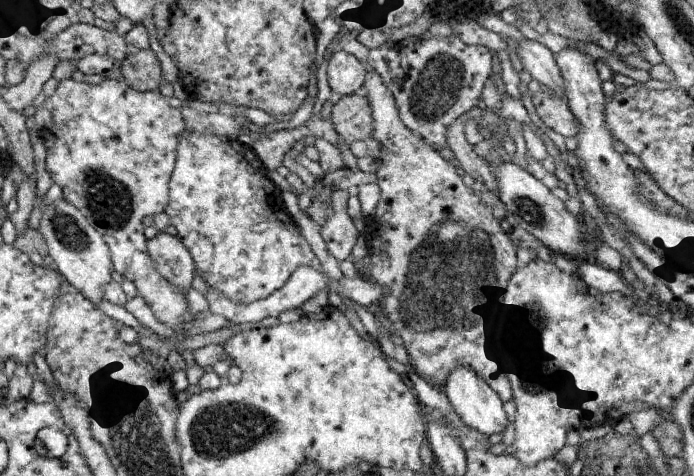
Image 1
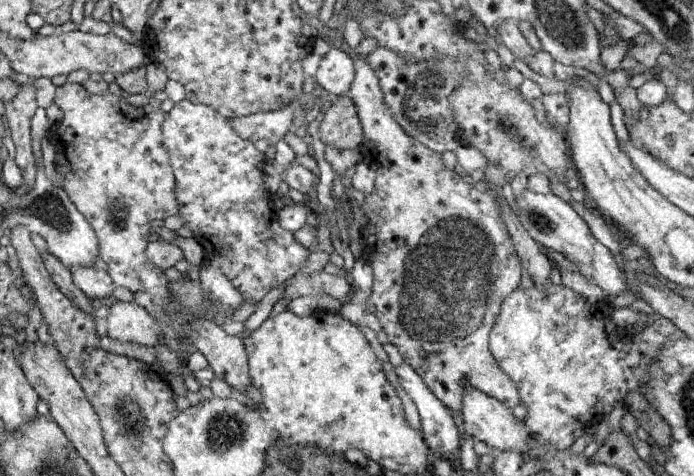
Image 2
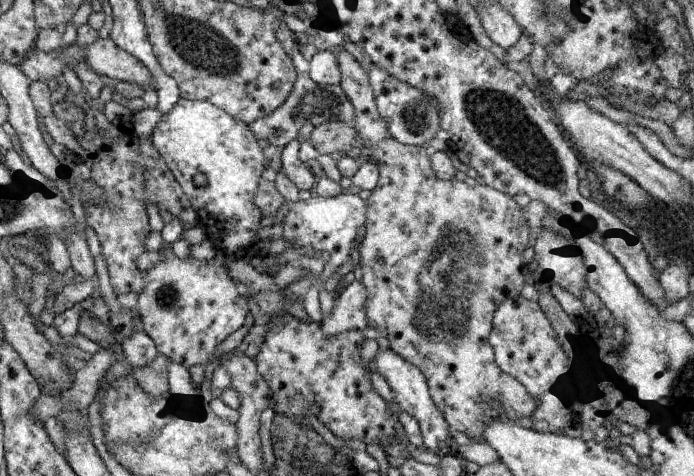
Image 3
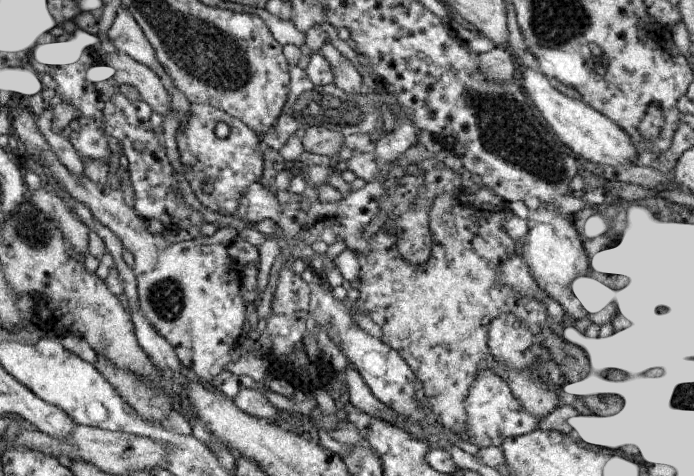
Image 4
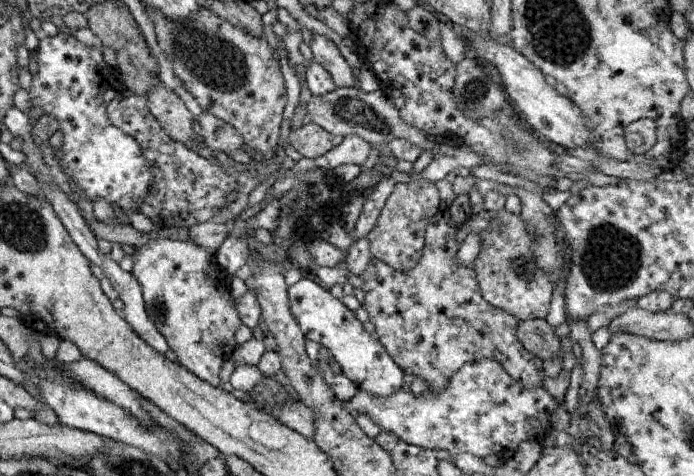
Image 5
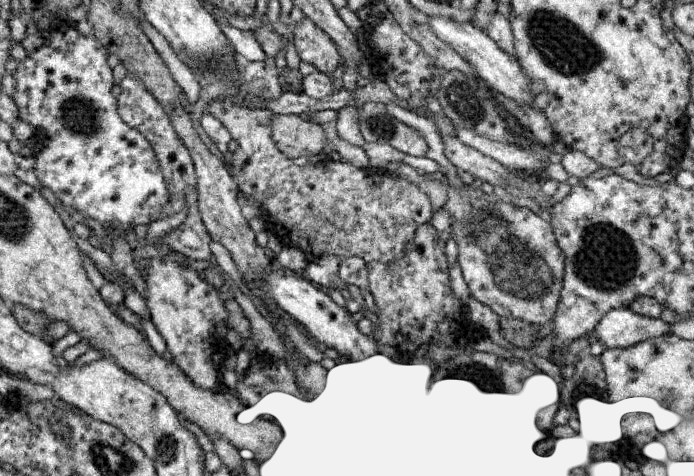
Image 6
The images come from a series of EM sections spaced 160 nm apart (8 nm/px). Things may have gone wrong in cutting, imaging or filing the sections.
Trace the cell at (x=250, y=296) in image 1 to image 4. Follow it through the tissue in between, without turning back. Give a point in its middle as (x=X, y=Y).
(x=233, y=164)

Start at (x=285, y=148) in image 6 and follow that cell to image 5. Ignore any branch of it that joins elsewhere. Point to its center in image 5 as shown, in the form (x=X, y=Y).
(x=311, y=141)

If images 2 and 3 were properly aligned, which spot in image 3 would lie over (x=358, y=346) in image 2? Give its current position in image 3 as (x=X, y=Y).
(x=358, y=346)

